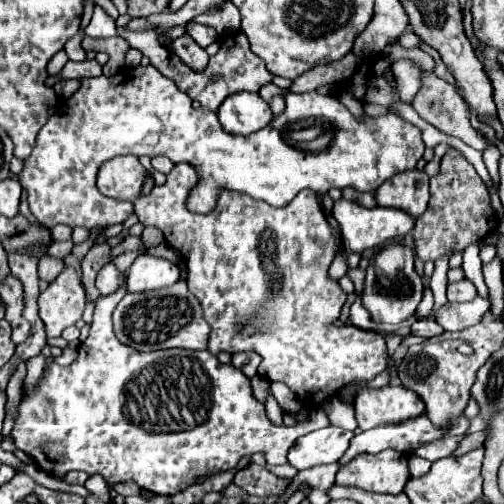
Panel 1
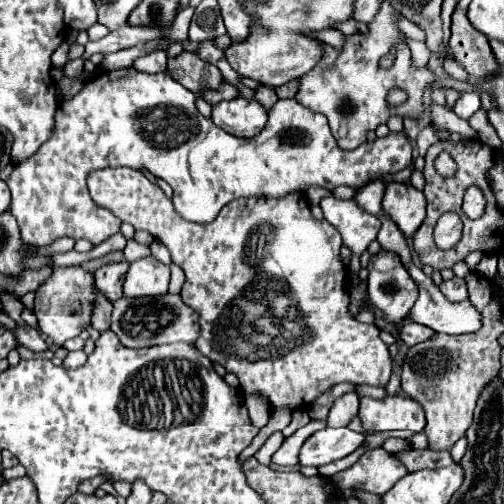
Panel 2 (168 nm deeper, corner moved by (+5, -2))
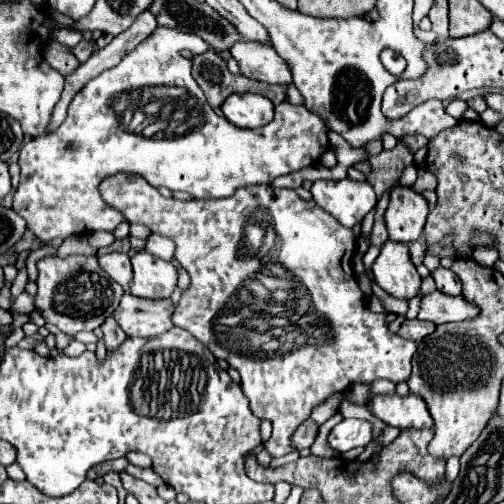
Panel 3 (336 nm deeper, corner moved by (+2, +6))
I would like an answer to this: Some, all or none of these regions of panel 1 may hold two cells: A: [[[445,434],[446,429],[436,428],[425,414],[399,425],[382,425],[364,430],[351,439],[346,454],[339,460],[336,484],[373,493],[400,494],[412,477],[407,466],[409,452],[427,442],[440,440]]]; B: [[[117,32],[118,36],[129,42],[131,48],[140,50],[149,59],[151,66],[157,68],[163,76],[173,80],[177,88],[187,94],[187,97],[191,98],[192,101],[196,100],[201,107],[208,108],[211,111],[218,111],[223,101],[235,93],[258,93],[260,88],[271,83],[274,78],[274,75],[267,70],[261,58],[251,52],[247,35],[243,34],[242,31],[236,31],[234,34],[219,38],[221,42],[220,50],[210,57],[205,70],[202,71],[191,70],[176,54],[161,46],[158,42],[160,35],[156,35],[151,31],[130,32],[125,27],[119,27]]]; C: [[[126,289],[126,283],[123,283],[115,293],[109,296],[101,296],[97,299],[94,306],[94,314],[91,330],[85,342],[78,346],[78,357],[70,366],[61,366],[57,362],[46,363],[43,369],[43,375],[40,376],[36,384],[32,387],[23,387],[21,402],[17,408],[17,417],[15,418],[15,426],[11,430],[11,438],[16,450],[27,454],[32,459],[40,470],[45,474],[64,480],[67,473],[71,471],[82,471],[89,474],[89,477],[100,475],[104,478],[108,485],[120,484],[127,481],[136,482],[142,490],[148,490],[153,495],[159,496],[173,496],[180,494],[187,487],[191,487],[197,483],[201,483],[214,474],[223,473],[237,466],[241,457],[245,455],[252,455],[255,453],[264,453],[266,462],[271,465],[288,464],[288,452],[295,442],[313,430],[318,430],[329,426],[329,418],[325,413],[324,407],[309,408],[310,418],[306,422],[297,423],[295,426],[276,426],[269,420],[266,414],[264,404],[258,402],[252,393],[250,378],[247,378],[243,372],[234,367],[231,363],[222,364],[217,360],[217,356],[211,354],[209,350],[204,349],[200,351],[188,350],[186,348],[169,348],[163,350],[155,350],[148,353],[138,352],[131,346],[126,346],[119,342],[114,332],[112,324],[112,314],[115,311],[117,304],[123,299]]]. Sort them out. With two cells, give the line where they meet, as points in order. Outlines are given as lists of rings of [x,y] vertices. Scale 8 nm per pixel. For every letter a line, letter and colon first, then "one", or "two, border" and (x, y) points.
A: two, border (408, 453), (397, 448), (385, 448), (377, 453), (360, 454), (340, 466)
B: one
C: one

